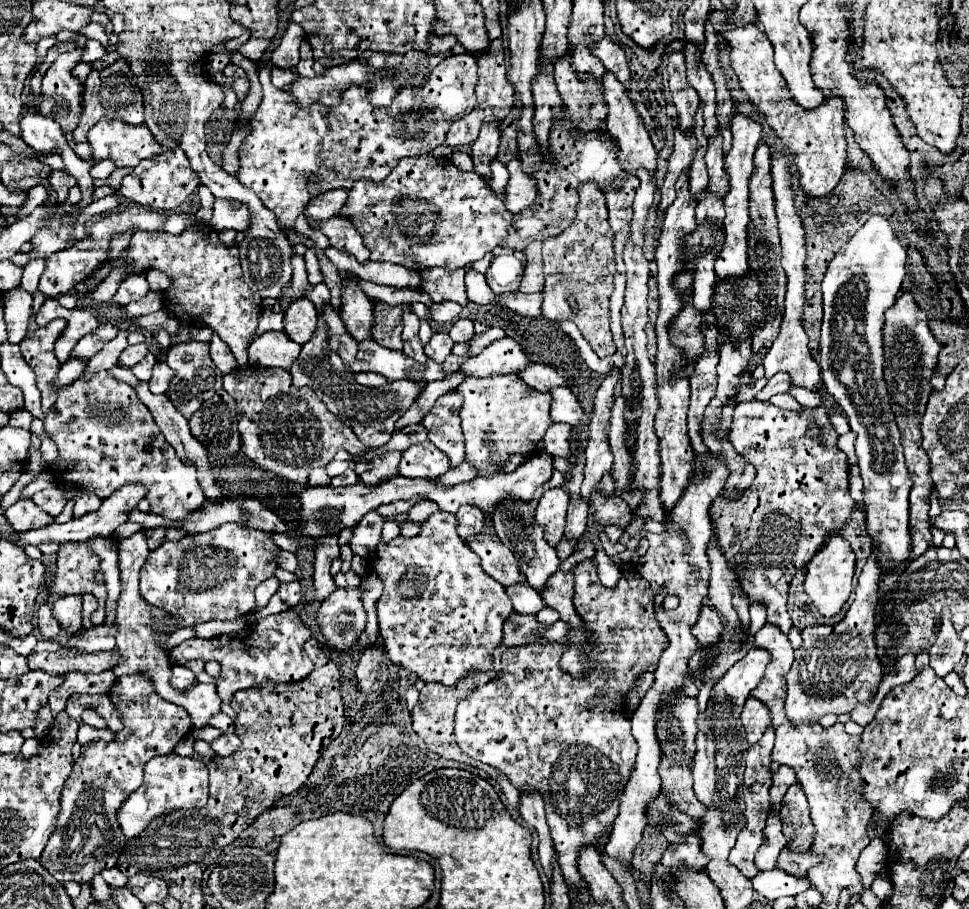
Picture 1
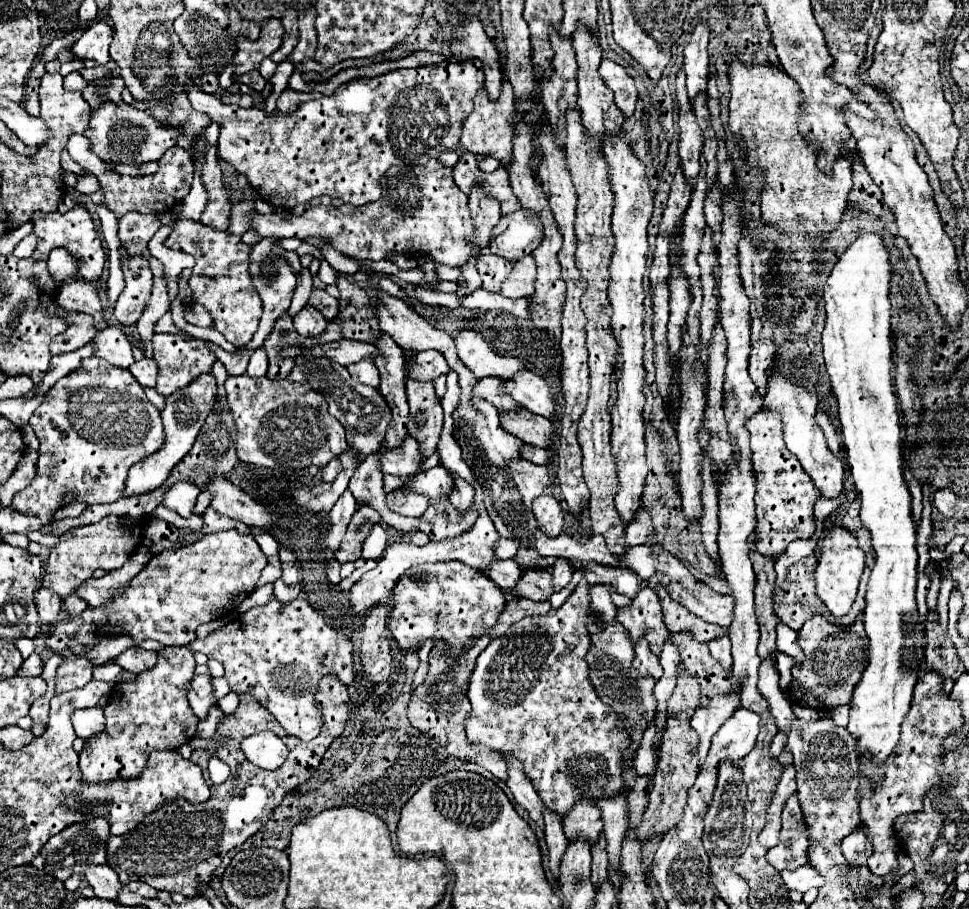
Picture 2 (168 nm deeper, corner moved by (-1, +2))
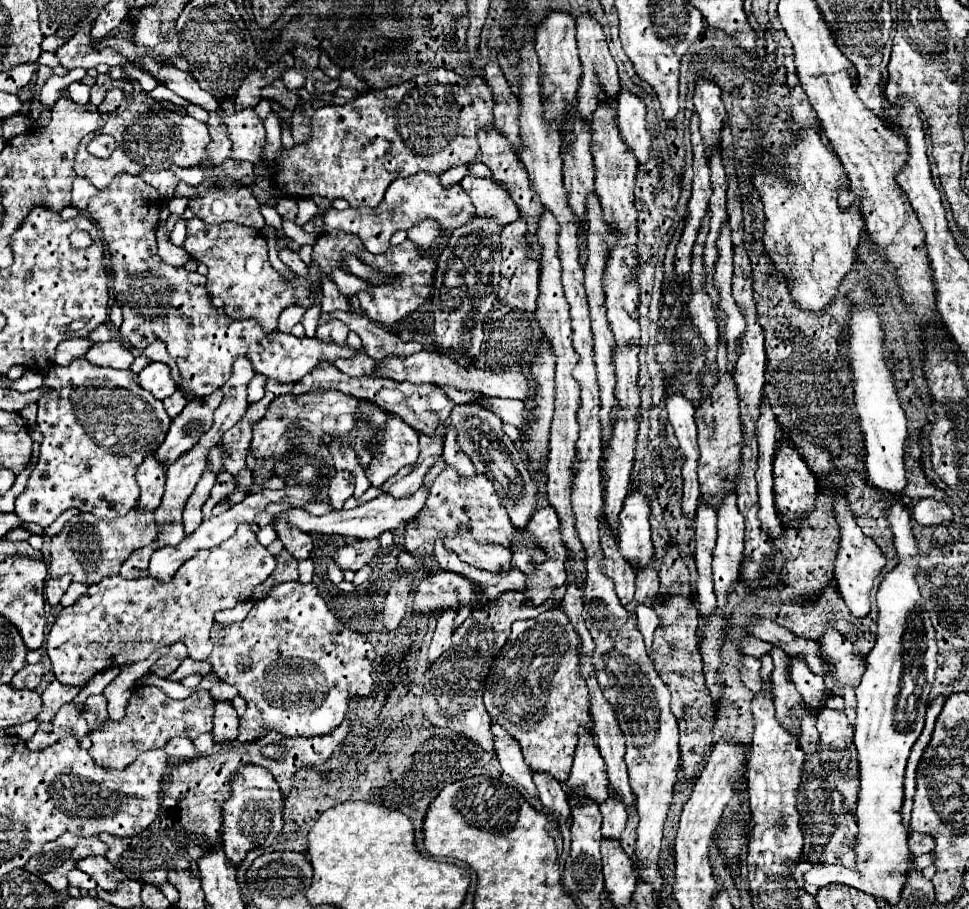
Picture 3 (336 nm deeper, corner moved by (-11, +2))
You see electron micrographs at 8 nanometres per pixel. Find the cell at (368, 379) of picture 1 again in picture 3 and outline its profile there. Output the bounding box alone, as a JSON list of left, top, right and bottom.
[333,352,375,376]

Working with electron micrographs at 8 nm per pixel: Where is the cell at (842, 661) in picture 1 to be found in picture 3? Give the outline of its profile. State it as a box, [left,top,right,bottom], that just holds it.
[819,630,863,694]

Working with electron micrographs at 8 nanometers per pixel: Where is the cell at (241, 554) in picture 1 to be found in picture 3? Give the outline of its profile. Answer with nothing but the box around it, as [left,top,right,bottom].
[47,524,275,686]

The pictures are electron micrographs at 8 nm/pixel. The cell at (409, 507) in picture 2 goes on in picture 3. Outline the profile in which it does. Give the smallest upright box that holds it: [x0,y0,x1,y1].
[287,488,429,540]

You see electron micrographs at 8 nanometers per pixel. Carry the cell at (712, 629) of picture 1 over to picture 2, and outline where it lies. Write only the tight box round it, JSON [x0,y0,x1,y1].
[707,636,733,670]

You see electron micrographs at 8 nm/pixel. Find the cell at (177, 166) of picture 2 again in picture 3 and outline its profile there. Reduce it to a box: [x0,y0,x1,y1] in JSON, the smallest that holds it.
[87,174,357,396]

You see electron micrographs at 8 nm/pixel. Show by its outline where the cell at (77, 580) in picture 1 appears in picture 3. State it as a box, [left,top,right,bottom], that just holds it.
[49,508,157,584]

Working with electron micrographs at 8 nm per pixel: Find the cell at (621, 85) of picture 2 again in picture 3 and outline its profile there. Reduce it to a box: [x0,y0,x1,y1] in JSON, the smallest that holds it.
[617,90,651,164]

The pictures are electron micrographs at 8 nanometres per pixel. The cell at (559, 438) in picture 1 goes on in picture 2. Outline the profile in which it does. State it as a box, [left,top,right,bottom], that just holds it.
[501,410,555,448]

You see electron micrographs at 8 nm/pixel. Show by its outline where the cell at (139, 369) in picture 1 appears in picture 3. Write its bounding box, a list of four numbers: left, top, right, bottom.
[139,362,177,400]

